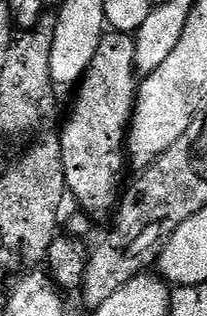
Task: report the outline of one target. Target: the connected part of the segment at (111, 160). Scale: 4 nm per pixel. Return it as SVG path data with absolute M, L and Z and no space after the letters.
M105 31L90 66L78 81L76 101L64 124L64 132L59 133L64 187L71 199L72 196L76 199L80 207L77 209L93 221L107 221L122 199L124 164L126 168L124 151L138 91L135 45L135 39L127 32Z

